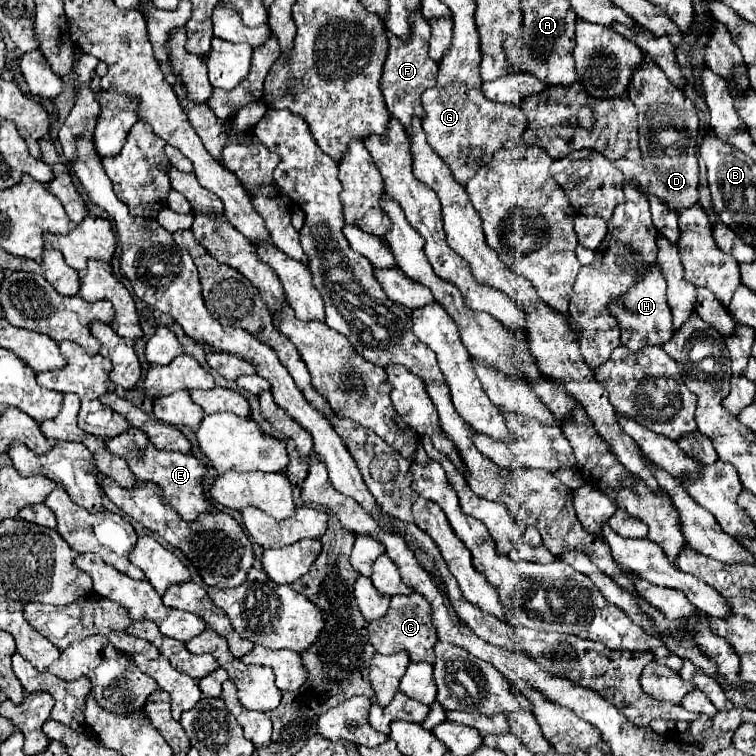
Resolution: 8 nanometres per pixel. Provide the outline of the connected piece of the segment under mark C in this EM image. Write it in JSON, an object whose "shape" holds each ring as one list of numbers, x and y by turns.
{"shape":[[415,591,409,595,391,597,387,615,369,625,369,637,377,653,387,655,387,653,397,653,397,651,407,651,411,661,435,663,433,645,437,643,437,631,435,631,435,625,431,623,431,605,423,595]]}

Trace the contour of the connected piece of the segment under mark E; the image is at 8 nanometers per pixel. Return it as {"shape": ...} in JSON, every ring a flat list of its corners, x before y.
{"shape":[[135,427,127,431,127,435,117,435,117,439,107,443,107,449,125,459,133,471,133,475,139,481,151,481,157,483,163,489,163,499,169,503,185,521,197,521,201,513,207,513,211,503,205,497,203,489,203,477,207,473,207,467,195,459,193,455,183,455,183,453,173,453,173,451,155,451,155,447,149,443,147,435]]}

